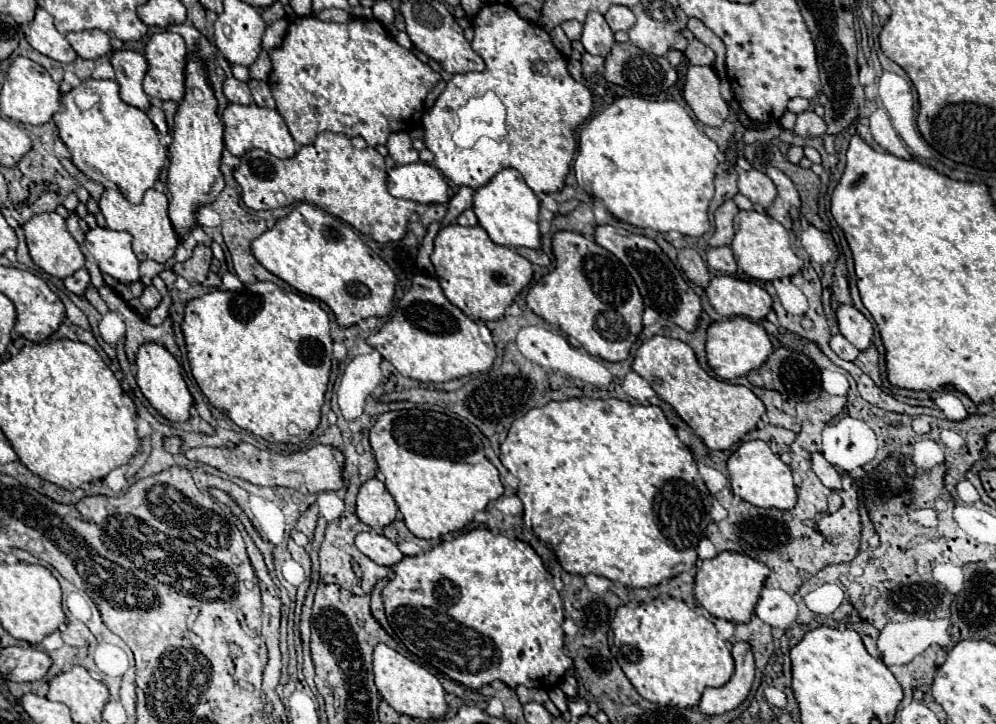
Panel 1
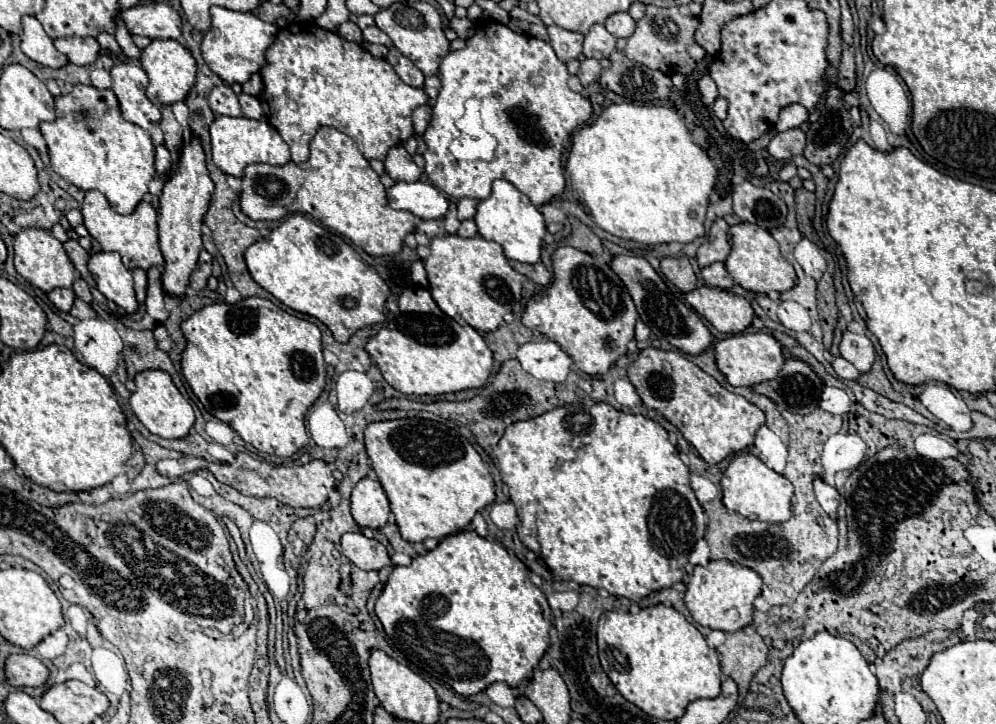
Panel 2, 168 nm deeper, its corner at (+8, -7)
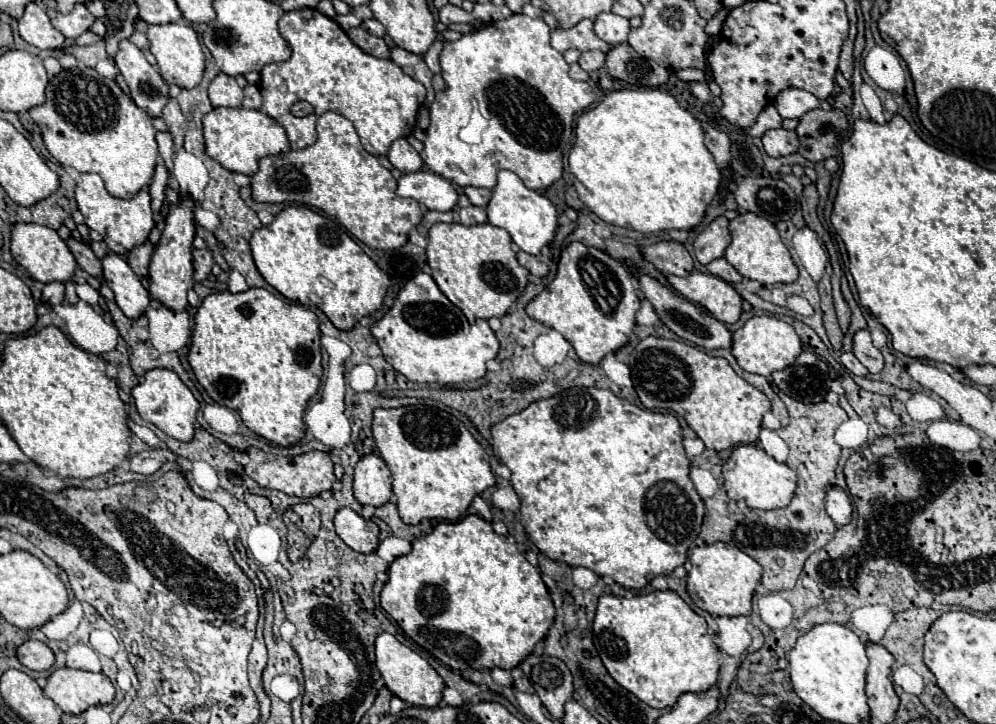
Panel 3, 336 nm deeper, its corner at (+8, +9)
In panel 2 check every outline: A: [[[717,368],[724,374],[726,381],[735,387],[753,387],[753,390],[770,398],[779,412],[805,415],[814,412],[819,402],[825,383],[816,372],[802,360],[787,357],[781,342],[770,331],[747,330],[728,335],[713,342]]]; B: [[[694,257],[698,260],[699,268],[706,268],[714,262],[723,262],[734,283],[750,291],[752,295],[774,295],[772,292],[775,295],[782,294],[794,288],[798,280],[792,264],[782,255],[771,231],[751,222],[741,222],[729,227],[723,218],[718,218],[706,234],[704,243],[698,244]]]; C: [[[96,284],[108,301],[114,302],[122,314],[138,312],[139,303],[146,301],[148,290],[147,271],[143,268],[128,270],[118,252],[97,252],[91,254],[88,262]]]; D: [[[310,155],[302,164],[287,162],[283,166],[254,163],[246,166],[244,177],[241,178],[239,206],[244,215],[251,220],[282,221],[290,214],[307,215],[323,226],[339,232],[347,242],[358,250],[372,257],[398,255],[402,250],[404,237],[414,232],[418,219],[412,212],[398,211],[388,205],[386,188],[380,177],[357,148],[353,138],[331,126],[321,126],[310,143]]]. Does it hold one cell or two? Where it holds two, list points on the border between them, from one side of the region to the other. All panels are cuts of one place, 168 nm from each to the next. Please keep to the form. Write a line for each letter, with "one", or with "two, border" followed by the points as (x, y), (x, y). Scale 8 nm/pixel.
A: two, border (786, 356), (779, 371), (772, 379), (761, 381), (753, 387)
B: two, border (729, 227), (727, 232), (730, 251), (724, 262)
C: two, border (131, 271), (134, 294), (139, 302)
D: one

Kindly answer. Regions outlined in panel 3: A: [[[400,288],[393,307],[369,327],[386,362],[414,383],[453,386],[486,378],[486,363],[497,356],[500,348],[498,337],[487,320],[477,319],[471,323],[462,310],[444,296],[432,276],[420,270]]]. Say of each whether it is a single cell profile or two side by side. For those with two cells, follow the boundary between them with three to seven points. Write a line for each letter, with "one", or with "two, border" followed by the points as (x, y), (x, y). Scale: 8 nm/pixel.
A: one

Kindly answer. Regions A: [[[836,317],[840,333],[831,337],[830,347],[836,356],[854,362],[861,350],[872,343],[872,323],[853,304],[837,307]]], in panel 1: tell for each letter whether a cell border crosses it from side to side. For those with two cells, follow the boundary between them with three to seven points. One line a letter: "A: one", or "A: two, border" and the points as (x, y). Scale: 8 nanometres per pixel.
A: two, border (839, 333), (843, 334), (860, 350)

